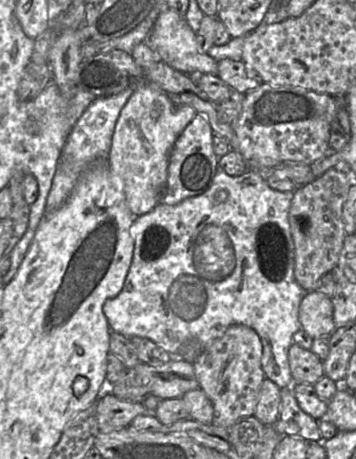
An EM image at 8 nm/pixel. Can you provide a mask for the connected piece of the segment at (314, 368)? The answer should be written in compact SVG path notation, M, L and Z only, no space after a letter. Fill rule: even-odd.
M295 342L290 345L288 360L293 383L314 385L324 376L323 361L311 350L304 349Z

